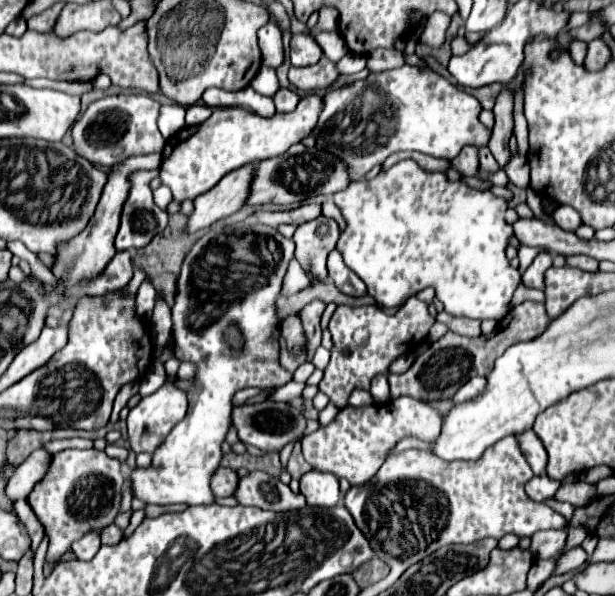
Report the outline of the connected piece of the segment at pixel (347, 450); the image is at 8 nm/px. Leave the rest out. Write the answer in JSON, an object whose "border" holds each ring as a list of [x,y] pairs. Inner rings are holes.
{"border":[[[398,397],[384,405],[374,403],[356,409],[348,405],[340,409],[336,419],[326,429],[318,429],[302,439],[302,453],[314,469],[330,471],[336,477],[346,477],[350,485],[360,485],[378,473],[386,453],[402,437],[414,435],[428,441],[428,437],[436,437],[436,433],[440,433],[440,421],[442,415],[436,407],[412,397]]]}

